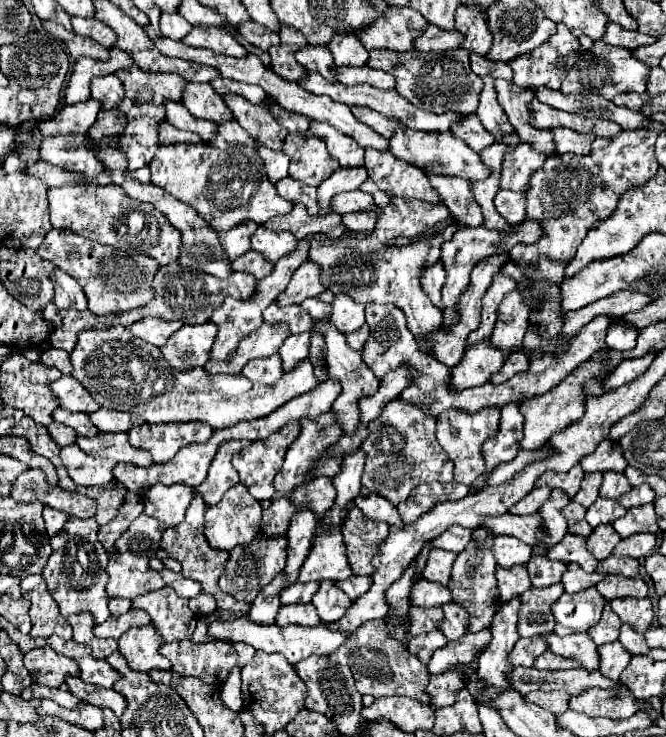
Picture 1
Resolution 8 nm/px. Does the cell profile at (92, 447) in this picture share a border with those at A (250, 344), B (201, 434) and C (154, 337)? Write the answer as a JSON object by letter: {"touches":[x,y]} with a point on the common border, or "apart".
{"A":"apart","B":{"touches":[139,449]},"C":"apart"}

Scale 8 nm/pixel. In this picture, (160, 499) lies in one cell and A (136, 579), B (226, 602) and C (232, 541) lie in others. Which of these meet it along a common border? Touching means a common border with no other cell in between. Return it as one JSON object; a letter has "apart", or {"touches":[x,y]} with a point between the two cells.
{"A":{"touches":[154,518]},"B":{"touches":[184,515]},"C":"apart"}

